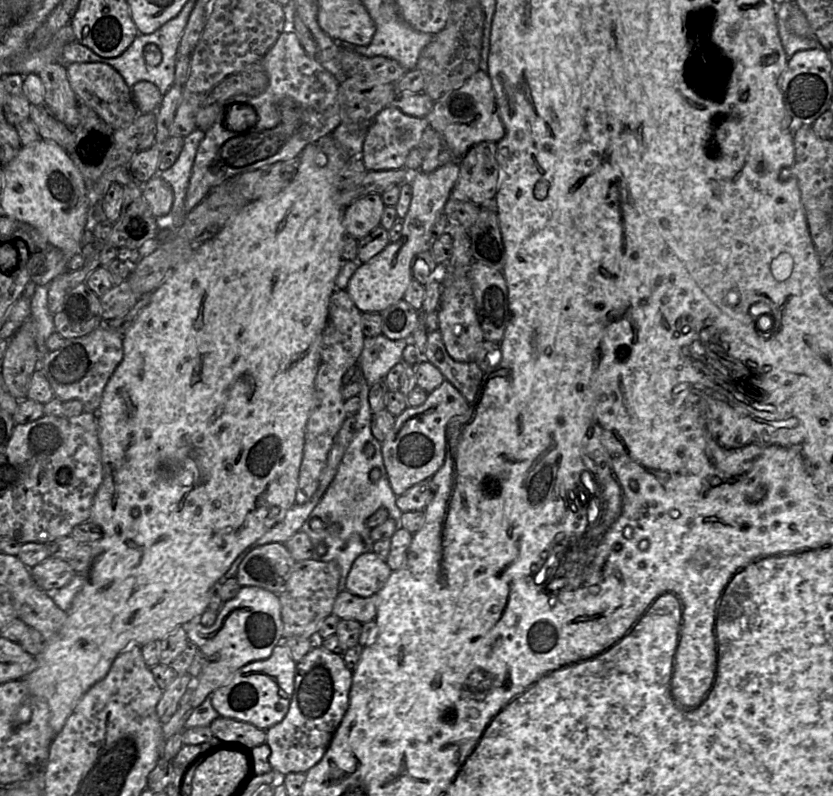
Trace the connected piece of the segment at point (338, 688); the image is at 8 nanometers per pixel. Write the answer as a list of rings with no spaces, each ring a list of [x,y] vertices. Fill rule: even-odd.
[[[318,641],[296,664],[295,686],[285,718],[266,730],[266,744],[270,748],[269,762],[274,773],[307,773],[324,756],[331,739],[342,722],[350,702],[353,672],[349,670],[343,657],[324,649]]]

